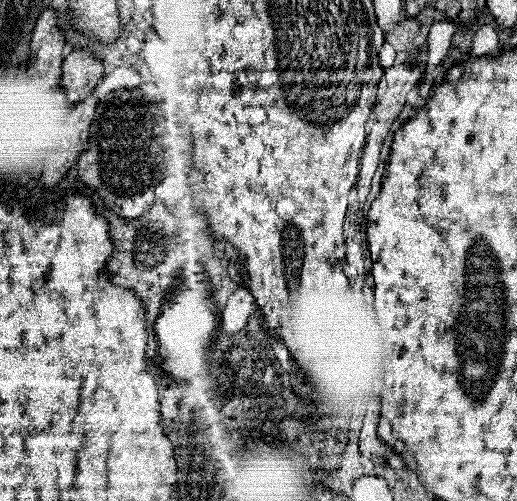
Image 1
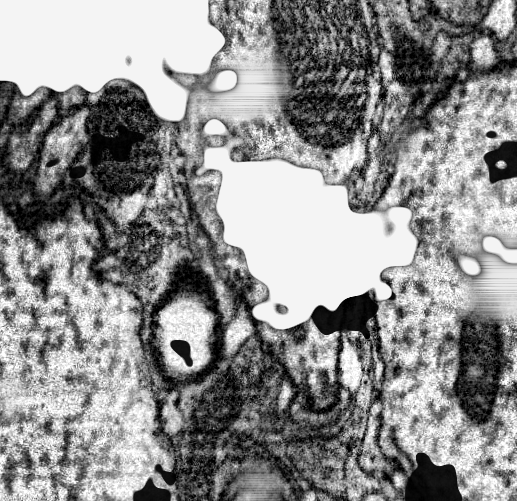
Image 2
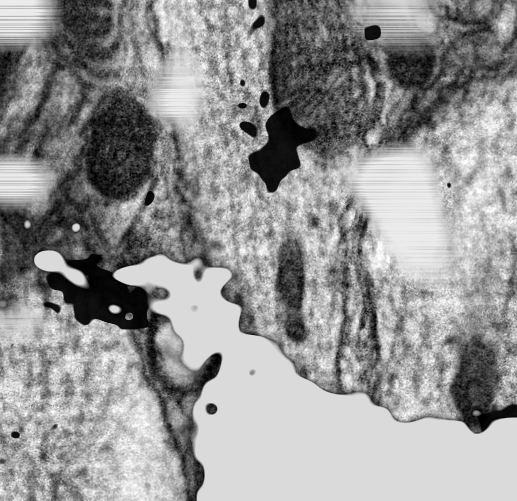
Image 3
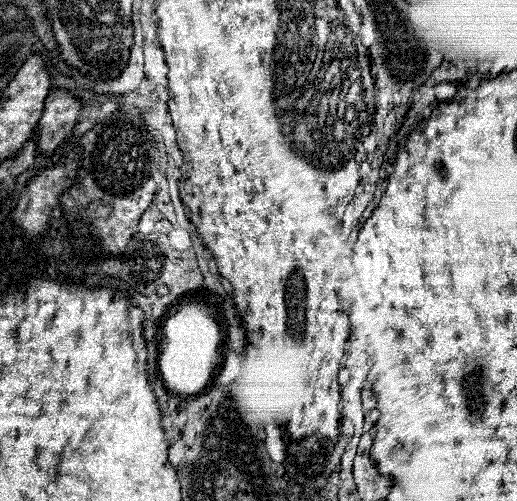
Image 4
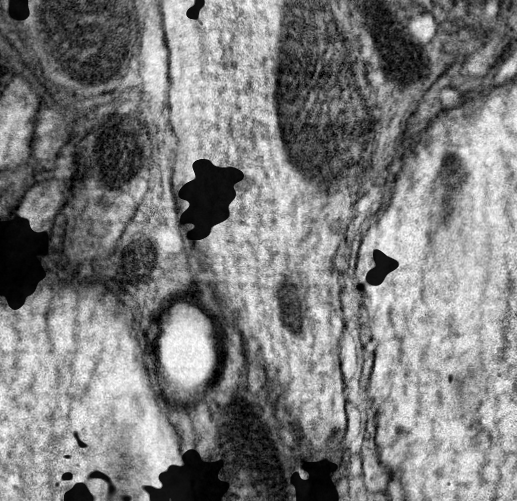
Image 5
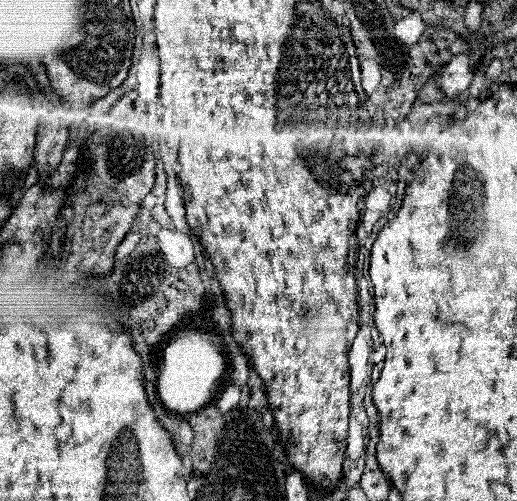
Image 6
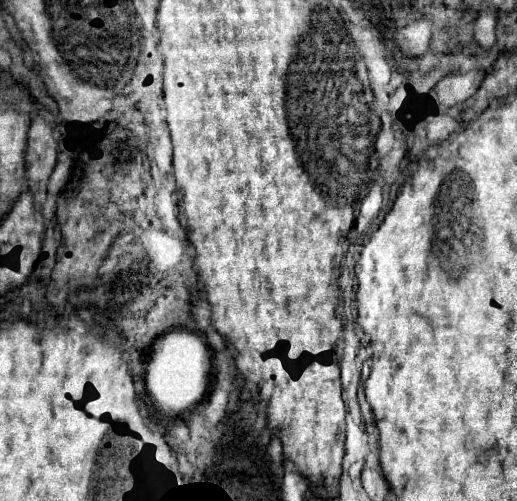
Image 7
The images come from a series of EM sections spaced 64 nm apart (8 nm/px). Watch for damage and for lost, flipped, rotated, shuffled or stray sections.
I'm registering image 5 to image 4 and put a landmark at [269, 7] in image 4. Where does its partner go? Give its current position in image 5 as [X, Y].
[272, 9]

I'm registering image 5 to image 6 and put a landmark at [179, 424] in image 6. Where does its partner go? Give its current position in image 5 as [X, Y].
[181, 420]

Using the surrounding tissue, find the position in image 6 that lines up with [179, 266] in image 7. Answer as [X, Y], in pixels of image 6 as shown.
[191, 268]

